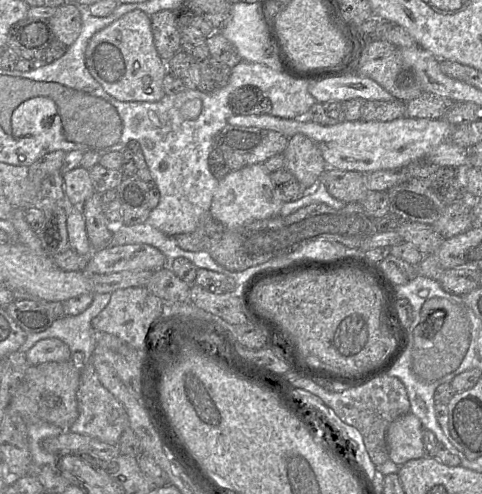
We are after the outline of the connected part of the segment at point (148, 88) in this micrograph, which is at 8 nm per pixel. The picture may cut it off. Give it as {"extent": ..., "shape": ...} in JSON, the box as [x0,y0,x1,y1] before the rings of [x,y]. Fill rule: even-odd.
{"extent":[85,10,168,102],"shape":[[[141,10],[128,12],[96,32],[88,42],[85,51],[85,64],[90,74],[103,87],[105,92],[116,100],[157,102],[165,96],[163,79],[168,73],[167,62],[159,56],[154,45],[151,16]]]}

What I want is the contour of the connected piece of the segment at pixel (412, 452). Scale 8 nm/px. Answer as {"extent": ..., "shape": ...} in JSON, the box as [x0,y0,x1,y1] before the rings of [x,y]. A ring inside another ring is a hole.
{"extent":[386,412,425,466],"shape":[[[412,412],[393,420],[386,431],[389,459],[401,466],[411,459],[425,457],[423,431],[421,421]]]}

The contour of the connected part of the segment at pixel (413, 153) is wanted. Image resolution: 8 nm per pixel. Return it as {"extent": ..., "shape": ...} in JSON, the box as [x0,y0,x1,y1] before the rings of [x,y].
{"extent":[228,114,454,174],"shape":[[[271,114],[231,116],[228,125],[259,127],[278,132],[287,138],[303,134],[320,149],[328,168],[356,171],[362,174],[378,170],[406,167],[410,162],[426,158],[435,147],[449,140],[454,126],[446,120],[400,117],[392,121],[344,121],[321,125],[302,119],[288,119]]]}

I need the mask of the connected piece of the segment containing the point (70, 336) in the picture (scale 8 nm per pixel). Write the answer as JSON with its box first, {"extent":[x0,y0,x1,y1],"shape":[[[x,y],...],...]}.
{"extent":[17,293,111,370],"shape":[[[111,293],[94,294],[85,311],[78,315],[59,317],[44,331],[27,334],[25,342],[17,351],[27,352],[42,339],[58,338],[68,345],[71,361],[82,370],[85,364],[91,362],[96,348],[97,331],[92,327],[92,320],[108,305],[110,298]]]}

